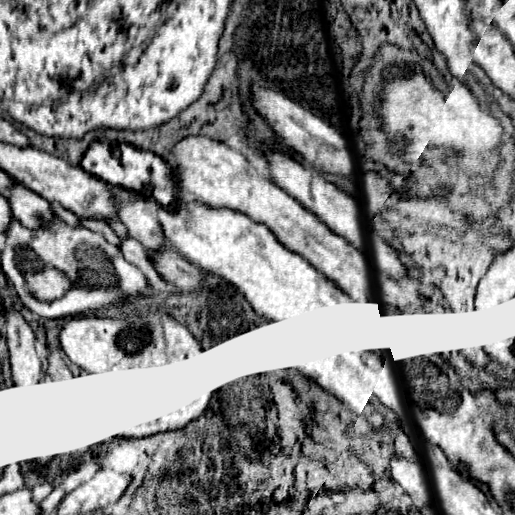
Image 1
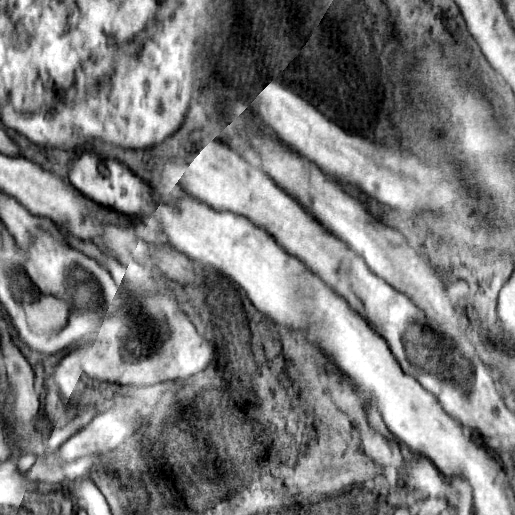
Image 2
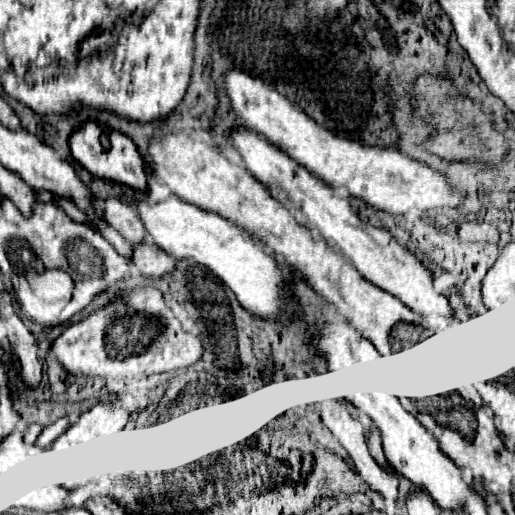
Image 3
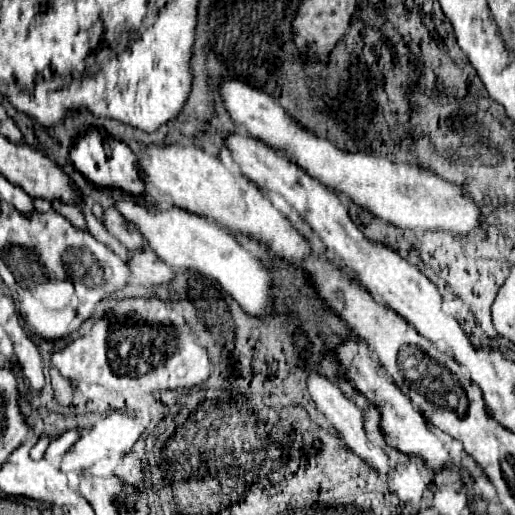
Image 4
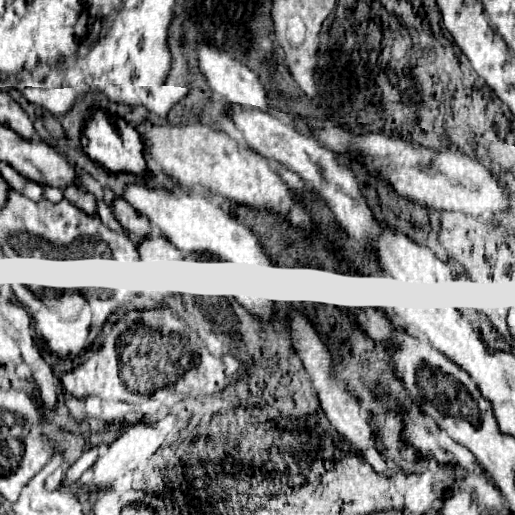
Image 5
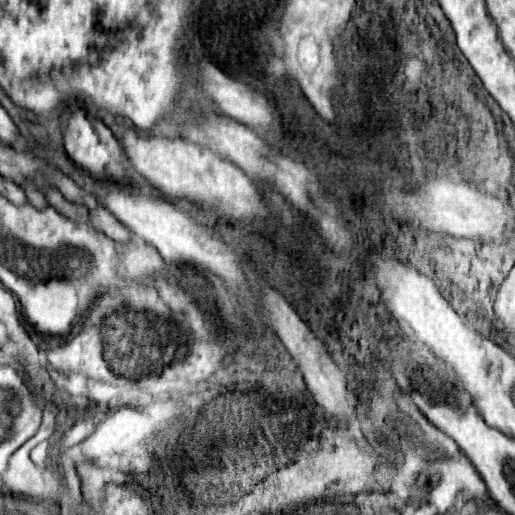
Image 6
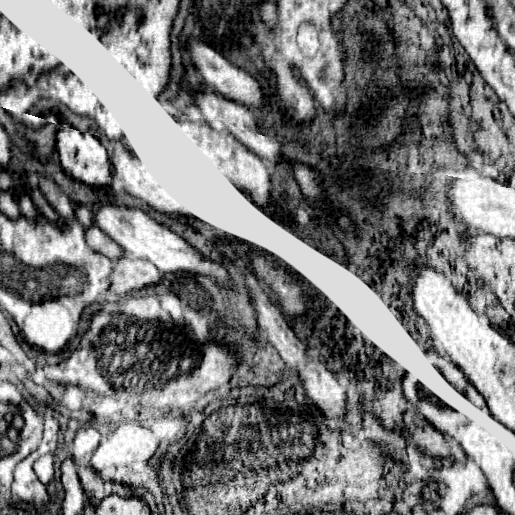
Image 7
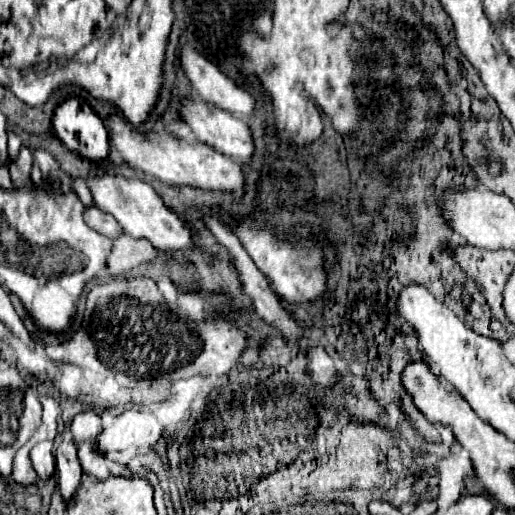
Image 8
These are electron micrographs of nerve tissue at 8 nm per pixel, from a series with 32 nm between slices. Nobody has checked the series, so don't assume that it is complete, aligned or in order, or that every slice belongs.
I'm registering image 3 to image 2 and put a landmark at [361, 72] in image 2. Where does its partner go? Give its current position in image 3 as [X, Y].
[349, 75]

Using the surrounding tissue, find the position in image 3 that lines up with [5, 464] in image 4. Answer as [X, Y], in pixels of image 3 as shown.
[0, 449]

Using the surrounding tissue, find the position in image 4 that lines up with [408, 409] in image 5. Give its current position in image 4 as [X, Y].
[394, 396]

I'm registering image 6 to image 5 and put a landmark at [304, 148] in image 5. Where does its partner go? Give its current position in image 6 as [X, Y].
[290, 170]

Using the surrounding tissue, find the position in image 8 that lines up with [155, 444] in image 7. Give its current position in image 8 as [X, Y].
[155, 428]

